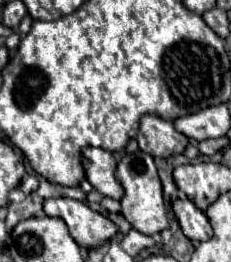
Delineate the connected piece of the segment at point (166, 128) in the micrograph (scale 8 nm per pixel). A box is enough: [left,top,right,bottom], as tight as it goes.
[137,114,187,158]

